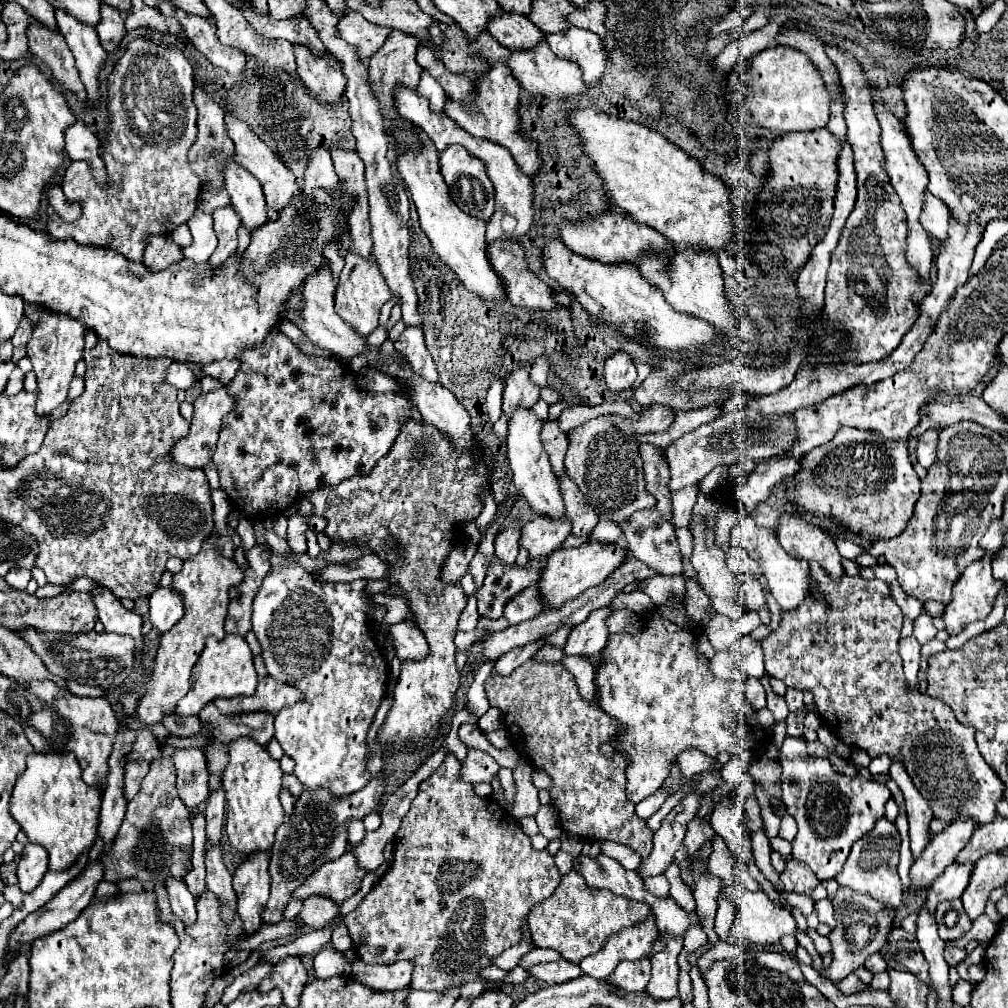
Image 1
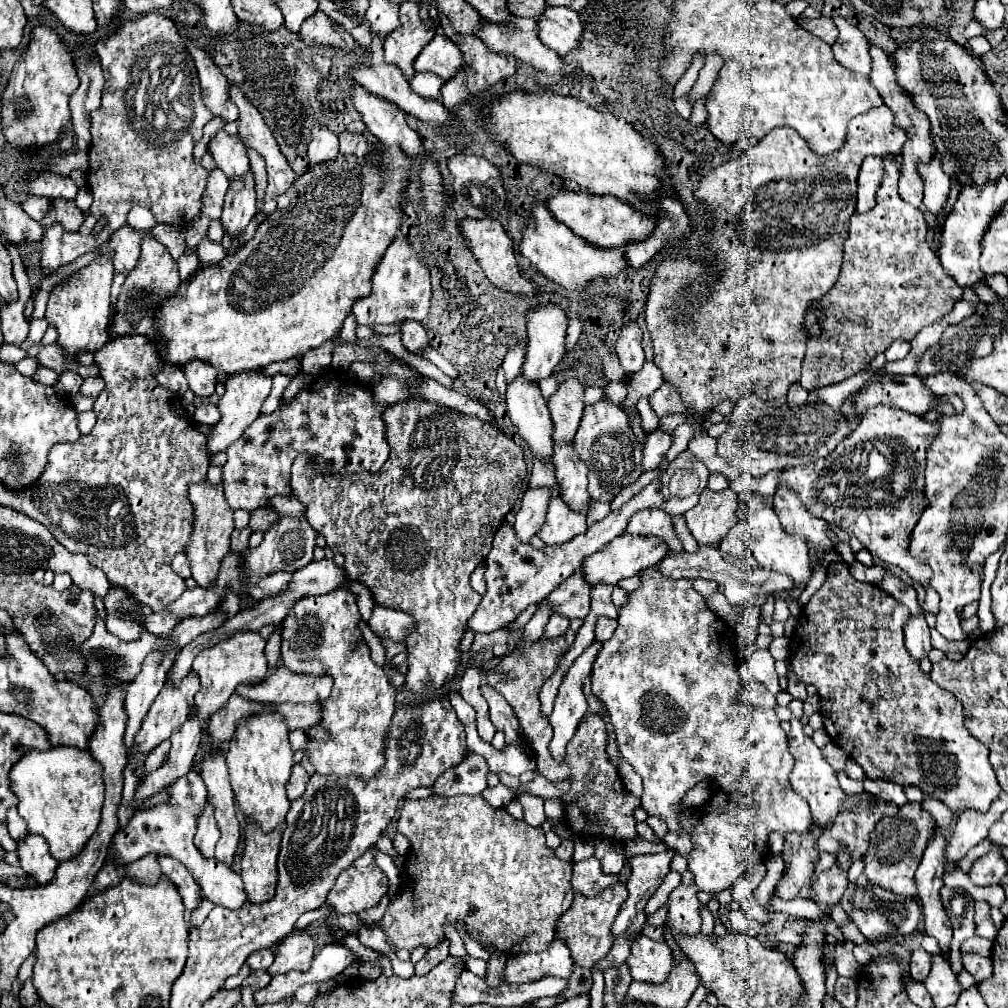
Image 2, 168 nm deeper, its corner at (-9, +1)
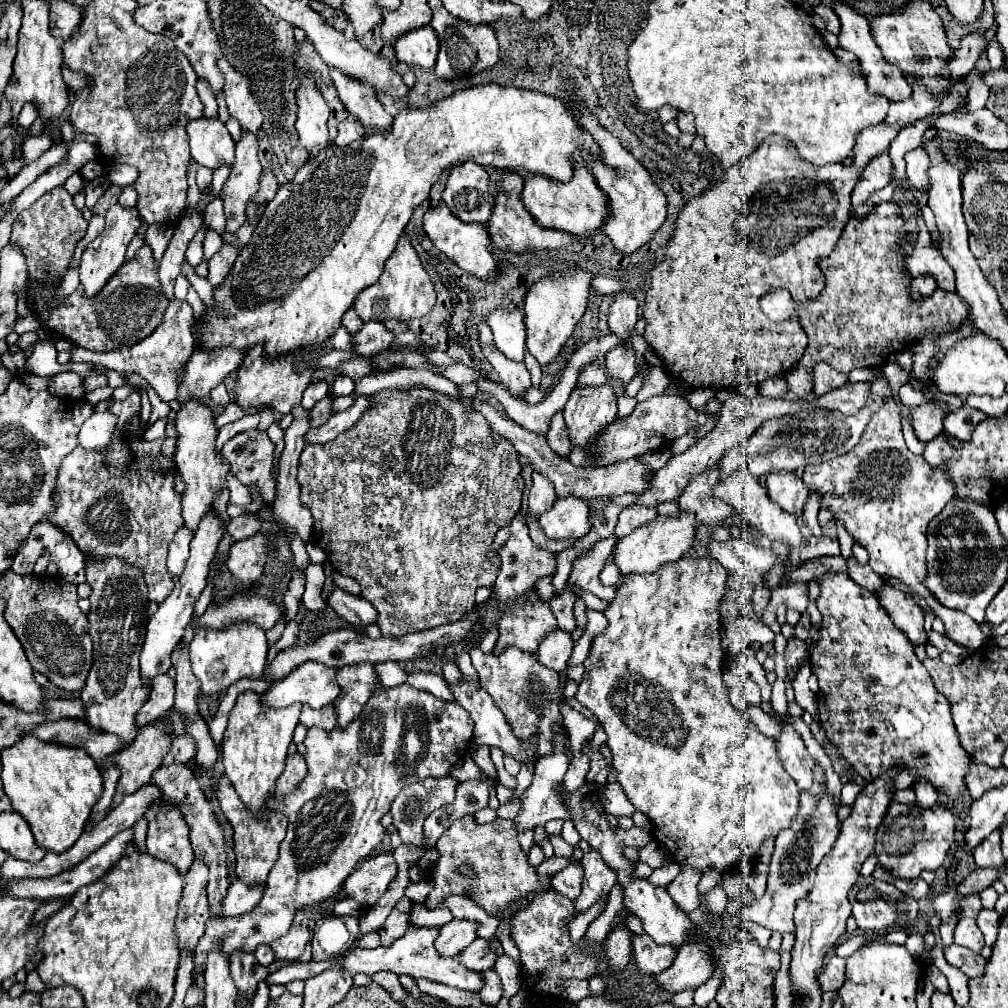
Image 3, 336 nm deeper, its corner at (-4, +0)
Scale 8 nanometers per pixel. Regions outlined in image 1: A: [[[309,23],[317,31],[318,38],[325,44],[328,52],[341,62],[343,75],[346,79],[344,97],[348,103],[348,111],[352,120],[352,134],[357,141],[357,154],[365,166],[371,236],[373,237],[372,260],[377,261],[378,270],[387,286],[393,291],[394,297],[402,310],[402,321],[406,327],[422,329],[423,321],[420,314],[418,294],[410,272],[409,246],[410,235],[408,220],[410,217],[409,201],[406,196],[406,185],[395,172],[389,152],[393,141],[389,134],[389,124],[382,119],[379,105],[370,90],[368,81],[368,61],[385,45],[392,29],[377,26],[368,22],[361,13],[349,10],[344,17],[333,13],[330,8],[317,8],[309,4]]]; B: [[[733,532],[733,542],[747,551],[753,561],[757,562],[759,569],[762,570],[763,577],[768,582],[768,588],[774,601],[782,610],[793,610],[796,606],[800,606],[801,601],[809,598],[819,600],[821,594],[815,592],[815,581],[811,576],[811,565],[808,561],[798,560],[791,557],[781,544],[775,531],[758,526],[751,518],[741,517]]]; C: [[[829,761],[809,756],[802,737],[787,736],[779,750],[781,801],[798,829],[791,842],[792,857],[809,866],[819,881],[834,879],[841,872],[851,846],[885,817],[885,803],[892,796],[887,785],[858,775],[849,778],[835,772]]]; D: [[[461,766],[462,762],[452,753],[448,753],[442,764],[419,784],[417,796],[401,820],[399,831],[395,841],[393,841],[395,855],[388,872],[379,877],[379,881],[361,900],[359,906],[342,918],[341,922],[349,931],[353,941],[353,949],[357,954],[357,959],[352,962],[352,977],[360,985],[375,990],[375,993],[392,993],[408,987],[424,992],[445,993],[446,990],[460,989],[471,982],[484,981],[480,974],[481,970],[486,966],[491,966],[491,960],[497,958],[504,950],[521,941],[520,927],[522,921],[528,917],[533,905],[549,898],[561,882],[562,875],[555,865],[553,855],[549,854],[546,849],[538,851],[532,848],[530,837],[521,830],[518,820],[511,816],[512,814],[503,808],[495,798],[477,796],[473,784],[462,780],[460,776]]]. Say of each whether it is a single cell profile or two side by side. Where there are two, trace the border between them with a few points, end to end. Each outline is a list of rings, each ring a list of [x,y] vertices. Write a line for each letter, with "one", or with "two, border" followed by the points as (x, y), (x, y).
A: two, border (340, 17), (336, 25), (337, 35), (350, 44), (355, 50), (356, 55), (366, 62)
B: one
C: one
D: two, border (357, 959), (374, 964), (393, 963), (405, 959), (411, 966), (410, 986)

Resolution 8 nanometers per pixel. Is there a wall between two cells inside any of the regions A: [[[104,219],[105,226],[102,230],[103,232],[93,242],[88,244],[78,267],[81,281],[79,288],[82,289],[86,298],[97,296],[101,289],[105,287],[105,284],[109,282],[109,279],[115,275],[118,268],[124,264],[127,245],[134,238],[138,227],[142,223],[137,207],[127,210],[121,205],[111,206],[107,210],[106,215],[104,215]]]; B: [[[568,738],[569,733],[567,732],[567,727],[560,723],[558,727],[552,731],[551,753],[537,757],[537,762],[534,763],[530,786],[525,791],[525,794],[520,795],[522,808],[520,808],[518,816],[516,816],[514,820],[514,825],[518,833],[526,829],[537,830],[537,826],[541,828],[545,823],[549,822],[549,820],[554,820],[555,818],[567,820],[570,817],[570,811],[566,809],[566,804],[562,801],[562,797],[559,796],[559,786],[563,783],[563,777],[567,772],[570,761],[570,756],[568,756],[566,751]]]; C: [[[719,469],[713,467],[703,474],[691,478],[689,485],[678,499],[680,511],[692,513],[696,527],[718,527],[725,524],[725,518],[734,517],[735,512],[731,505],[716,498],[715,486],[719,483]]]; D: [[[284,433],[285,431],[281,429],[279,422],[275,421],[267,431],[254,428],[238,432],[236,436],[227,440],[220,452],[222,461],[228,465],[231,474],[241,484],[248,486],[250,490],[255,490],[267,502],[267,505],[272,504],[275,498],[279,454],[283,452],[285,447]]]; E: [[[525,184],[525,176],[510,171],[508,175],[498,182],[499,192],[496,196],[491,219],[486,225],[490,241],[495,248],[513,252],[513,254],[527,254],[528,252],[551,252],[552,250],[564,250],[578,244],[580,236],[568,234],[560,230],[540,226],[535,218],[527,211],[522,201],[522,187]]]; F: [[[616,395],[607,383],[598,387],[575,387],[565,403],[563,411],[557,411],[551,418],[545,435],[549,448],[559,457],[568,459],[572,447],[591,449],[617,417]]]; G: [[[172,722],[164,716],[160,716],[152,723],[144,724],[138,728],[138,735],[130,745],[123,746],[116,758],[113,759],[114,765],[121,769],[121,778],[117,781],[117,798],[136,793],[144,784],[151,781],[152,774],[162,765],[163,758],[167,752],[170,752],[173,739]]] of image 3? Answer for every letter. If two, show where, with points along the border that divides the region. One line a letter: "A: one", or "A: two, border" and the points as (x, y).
A: one
B: one
C: one
D: two, border (267, 431), (266, 435), (274, 444), (272, 475), (275, 481)
E: one
F: two, border (563, 411), (562, 416), (571, 447)
G: one

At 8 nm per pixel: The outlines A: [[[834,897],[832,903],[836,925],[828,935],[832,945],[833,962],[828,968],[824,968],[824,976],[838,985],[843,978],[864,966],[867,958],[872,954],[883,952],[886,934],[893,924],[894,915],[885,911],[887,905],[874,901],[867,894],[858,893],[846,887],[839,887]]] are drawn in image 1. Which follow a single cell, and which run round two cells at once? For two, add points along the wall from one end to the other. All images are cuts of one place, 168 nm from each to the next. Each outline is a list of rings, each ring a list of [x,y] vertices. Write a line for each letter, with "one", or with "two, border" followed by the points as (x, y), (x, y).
A: one

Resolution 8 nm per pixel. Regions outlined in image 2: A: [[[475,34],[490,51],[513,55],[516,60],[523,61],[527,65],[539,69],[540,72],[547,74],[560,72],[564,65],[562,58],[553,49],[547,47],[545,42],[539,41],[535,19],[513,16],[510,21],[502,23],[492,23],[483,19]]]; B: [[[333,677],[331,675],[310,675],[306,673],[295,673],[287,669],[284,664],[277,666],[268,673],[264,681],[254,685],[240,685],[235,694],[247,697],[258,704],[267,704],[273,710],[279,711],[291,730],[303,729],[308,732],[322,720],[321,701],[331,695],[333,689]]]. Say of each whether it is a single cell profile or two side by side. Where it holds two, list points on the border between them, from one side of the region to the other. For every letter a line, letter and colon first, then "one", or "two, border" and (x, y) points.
A: one
B: two, border (320, 702), (286, 701), (284, 703), (277, 703), (272, 707)

